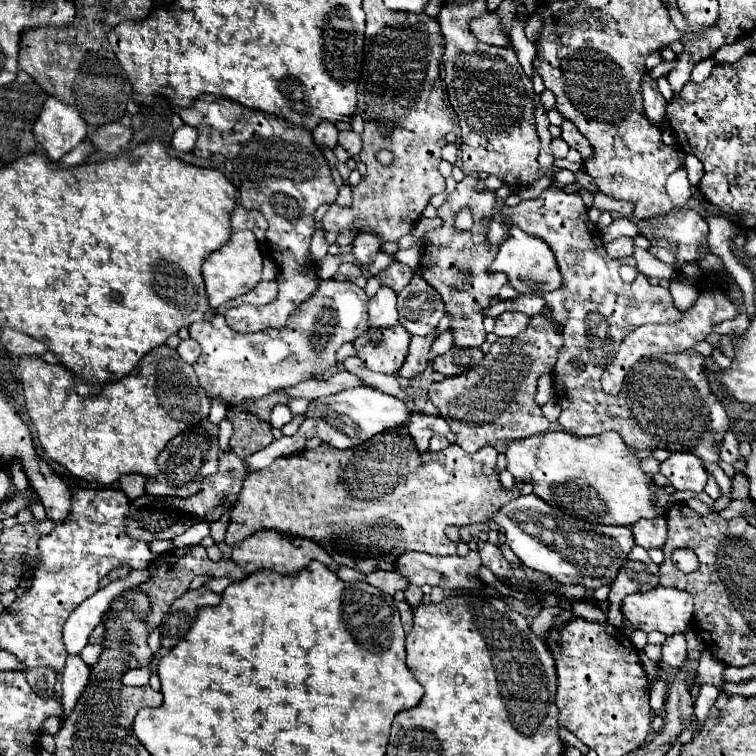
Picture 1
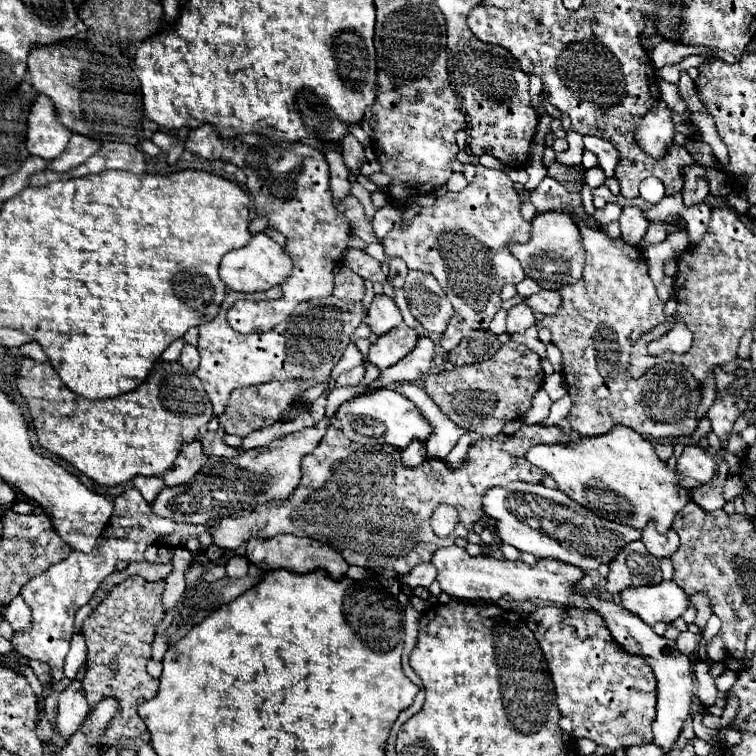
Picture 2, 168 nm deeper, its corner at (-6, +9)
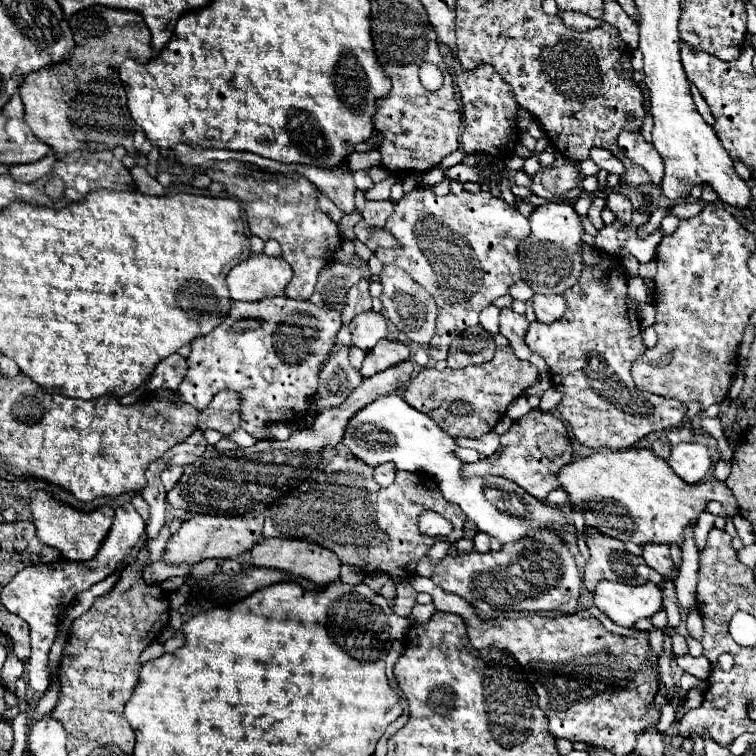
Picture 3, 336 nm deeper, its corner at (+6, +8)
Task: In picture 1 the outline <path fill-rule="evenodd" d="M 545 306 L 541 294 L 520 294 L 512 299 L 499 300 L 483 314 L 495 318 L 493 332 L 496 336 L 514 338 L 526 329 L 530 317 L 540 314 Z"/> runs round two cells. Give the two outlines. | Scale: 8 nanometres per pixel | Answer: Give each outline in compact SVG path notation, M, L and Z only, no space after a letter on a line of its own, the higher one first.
M520 294L516 297L508 300L499 300L497 304L488 307L483 311L485 316L496 318L502 312L514 311L522 312L526 316L532 317L540 314L545 308L546 302L544 301L543 295L535 294Z
M502 312L495 318L493 332L499 337L514 338L526 329L529 320L530 317L522 312Z

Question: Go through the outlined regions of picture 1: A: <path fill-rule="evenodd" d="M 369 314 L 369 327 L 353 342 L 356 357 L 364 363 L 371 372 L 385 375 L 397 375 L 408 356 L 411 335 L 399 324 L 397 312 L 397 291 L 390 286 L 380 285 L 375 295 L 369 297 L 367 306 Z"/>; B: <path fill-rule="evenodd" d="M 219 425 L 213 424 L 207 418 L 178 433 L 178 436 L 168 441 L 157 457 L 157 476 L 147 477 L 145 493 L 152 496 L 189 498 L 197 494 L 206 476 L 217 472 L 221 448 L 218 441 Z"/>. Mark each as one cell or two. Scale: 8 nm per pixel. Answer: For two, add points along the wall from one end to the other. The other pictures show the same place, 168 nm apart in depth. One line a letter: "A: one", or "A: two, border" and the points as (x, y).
A: two, border (398, 323), (387, 327), (369, 327)
B: one

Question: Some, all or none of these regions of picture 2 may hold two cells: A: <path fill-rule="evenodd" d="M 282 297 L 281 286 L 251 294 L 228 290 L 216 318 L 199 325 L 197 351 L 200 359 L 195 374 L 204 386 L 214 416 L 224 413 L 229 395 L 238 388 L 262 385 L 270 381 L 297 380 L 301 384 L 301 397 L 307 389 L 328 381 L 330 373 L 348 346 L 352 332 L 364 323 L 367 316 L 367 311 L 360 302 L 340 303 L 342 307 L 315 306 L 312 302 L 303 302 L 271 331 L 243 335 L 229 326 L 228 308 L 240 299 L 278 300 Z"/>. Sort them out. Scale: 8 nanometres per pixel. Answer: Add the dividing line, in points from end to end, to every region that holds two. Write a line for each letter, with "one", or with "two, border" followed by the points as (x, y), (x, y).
A: one

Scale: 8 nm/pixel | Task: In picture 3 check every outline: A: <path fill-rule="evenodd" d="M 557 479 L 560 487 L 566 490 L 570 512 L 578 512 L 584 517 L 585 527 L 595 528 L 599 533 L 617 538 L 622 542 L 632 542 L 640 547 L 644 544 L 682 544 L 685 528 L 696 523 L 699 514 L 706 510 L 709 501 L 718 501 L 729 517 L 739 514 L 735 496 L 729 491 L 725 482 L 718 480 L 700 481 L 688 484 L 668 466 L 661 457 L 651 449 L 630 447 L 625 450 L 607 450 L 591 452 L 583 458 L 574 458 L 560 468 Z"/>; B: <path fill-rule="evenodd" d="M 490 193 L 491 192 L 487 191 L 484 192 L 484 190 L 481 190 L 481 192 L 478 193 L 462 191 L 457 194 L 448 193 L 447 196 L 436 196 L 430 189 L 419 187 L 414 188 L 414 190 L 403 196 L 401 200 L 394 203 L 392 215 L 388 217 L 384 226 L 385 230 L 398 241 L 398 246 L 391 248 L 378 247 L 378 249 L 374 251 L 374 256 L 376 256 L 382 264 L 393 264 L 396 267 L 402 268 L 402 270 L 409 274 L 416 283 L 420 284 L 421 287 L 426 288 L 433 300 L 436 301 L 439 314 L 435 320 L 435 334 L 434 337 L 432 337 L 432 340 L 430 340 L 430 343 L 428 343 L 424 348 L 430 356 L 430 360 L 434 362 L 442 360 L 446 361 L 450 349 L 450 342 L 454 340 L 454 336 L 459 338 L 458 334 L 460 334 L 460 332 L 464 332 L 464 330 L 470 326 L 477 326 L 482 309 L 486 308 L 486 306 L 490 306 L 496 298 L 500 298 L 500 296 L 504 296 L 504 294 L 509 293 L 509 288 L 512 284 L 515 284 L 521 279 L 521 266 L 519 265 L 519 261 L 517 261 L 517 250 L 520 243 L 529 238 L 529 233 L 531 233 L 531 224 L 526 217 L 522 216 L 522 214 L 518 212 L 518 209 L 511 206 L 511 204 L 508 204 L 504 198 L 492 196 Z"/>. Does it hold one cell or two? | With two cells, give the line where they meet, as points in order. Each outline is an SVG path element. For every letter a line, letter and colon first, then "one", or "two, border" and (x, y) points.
A: one
B: one

